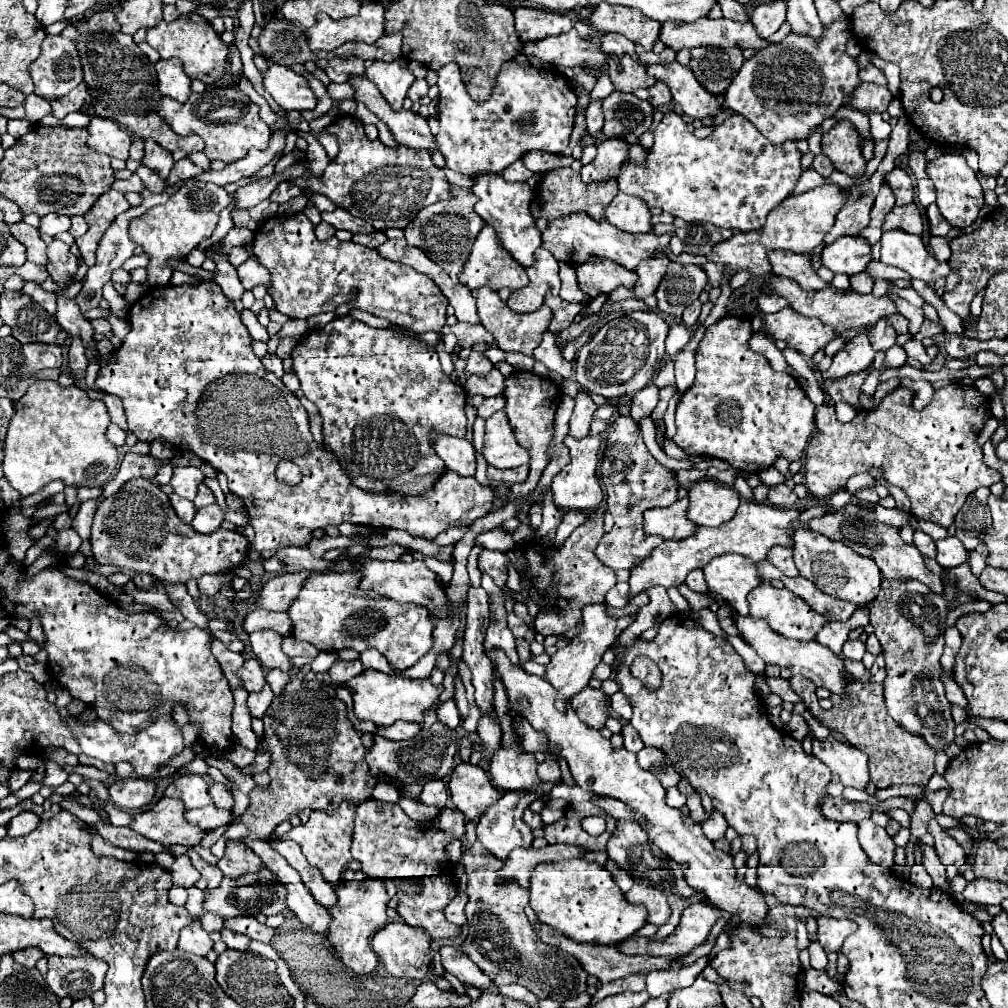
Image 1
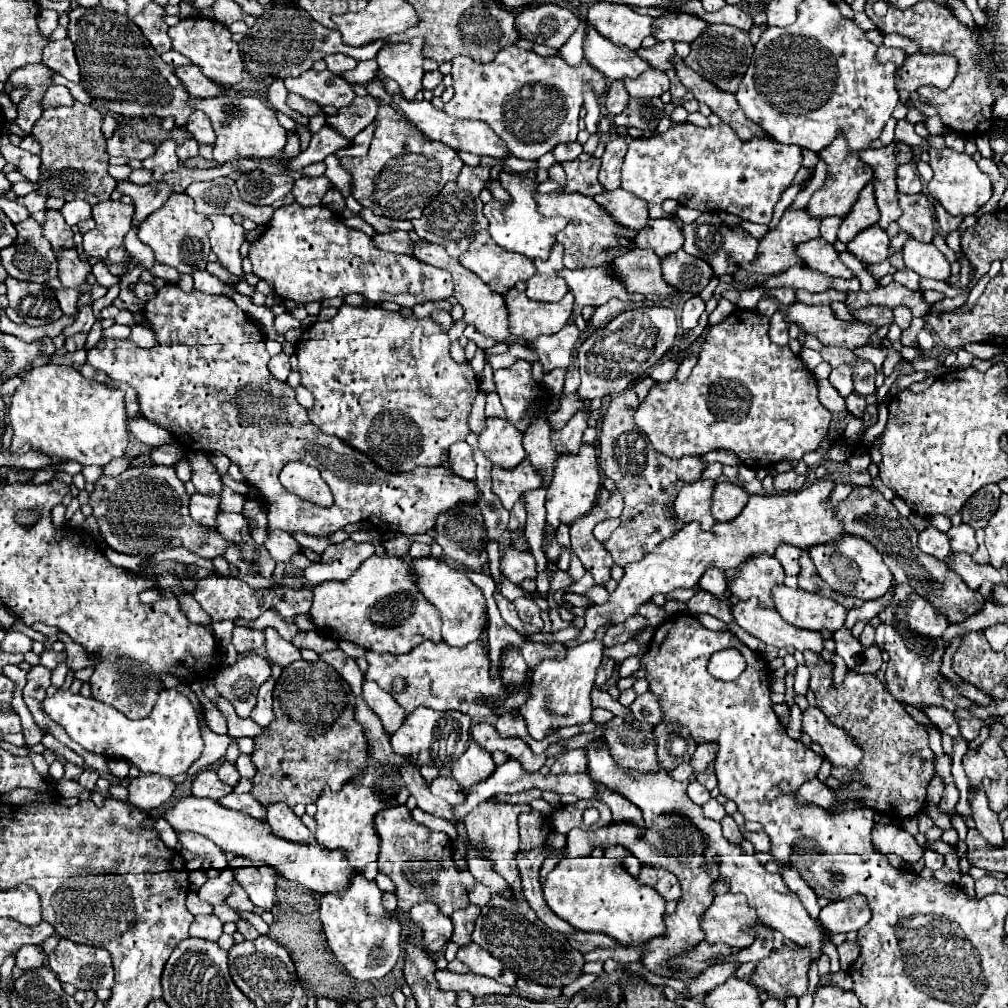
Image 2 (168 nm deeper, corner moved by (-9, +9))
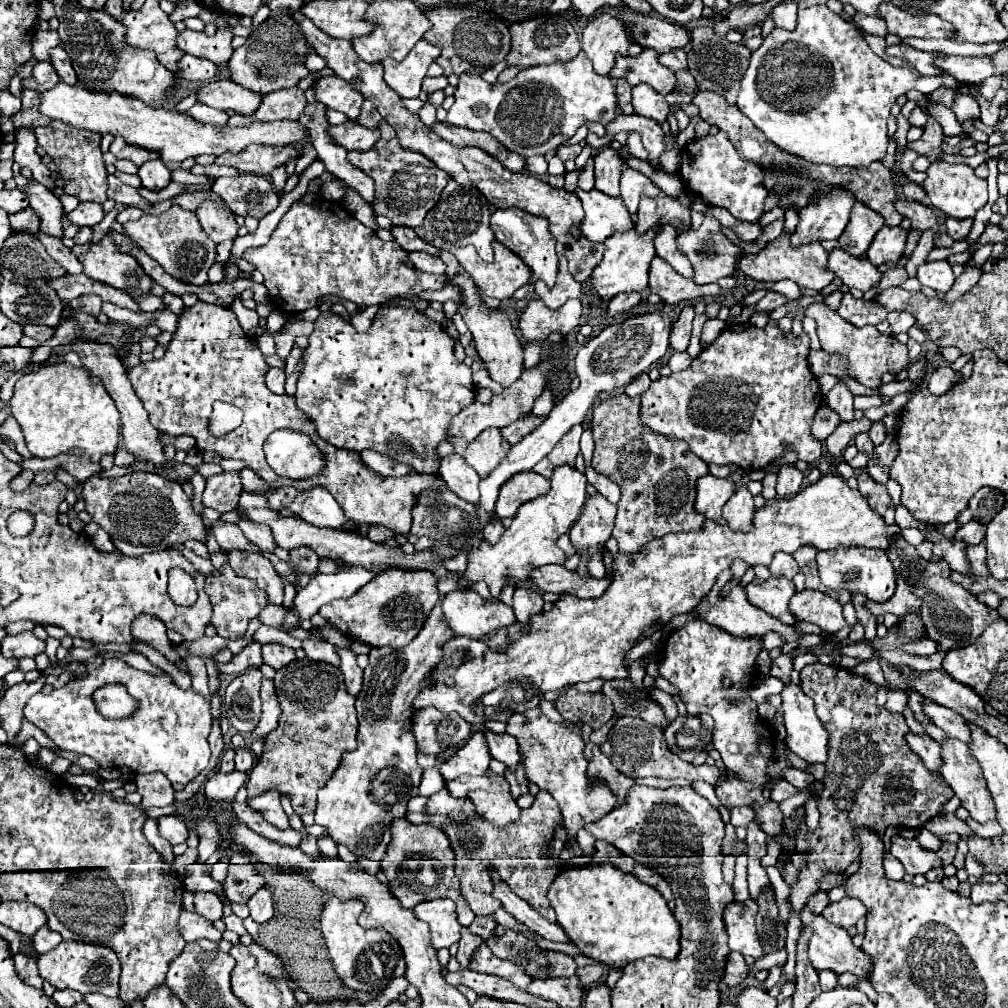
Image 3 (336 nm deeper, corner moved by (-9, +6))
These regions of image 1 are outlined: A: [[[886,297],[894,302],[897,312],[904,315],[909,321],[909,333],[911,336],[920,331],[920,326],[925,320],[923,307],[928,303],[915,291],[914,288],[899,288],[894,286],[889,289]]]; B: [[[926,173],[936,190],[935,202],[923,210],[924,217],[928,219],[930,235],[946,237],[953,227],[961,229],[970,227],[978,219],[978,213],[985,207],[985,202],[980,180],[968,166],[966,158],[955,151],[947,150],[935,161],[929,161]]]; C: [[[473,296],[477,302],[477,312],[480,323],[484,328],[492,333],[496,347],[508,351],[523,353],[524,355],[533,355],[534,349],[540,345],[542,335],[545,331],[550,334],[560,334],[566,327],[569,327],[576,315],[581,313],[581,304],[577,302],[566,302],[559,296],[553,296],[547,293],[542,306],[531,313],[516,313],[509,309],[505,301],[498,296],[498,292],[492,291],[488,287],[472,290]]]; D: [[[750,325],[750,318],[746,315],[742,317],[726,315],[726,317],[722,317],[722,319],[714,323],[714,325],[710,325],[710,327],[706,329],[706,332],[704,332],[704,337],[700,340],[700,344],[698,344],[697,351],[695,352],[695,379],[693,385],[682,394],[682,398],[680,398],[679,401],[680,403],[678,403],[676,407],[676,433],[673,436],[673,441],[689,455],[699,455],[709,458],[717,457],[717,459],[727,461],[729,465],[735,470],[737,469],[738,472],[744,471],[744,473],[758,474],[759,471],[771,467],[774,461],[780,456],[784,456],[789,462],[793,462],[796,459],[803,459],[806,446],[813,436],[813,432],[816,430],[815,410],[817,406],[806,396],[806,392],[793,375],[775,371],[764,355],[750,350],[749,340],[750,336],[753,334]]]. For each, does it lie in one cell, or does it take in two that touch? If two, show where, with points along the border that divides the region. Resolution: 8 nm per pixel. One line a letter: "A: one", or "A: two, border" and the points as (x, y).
A: two, border (887, 294), (893, 292), (921, 308)
B: two, border (935, 201), (939, 213), (952, 227)
C: two, border (544, 302), (551, 311), (547, 330)
D: one

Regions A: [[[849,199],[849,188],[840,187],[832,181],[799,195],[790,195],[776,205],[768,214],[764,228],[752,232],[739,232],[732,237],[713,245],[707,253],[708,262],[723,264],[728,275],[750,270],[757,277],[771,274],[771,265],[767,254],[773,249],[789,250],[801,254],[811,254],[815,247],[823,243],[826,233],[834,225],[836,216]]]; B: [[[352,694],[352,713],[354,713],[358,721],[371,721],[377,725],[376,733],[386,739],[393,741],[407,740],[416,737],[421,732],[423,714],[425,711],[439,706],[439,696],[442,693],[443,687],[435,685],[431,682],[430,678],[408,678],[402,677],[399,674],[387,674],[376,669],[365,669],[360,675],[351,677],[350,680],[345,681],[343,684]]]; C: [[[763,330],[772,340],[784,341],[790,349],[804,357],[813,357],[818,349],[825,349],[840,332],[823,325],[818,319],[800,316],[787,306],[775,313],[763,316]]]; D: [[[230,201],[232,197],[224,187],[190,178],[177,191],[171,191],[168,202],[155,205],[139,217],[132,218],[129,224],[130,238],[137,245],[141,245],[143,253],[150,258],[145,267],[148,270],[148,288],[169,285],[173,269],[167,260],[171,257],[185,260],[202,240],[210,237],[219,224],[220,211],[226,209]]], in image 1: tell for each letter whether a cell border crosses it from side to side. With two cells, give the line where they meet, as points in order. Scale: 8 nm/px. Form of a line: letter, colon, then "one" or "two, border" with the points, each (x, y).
A: one
B: two, border (420, 724), (412, 720), (398, 719), (392, 724), (378, 726)
C: one
D: one

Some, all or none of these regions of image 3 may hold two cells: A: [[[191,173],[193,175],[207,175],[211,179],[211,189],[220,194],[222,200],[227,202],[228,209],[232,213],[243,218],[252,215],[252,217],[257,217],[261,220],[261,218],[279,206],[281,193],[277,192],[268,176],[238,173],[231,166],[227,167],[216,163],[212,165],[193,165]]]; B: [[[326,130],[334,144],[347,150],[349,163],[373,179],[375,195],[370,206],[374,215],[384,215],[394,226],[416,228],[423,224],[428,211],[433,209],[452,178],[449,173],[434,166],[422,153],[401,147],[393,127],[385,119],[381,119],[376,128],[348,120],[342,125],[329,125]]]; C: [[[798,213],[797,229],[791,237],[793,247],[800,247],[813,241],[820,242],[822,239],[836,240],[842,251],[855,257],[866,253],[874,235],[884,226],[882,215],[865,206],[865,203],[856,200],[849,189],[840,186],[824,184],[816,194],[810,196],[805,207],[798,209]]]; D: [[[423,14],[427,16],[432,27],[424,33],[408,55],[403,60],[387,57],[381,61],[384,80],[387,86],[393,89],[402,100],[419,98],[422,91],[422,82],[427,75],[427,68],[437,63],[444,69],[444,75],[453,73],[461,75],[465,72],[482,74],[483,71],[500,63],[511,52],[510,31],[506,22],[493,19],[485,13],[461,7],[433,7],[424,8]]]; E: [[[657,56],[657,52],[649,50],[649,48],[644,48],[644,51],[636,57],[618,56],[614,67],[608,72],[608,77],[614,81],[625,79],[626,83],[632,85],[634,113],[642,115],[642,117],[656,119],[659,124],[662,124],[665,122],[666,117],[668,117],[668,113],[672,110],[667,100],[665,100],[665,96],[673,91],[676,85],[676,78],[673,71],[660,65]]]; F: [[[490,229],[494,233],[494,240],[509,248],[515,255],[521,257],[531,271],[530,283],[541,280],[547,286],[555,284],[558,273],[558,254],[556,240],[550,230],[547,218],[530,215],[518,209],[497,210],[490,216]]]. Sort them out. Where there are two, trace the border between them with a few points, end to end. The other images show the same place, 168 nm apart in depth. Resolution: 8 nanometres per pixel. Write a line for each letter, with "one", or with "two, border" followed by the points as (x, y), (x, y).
A: two, border (238, 173), (233, 176), (219, 176), (211, 181)
B: two, border (376, 128), (379, 137), (367, 150), (350, 150), (348, 152)
C: two, border (856, 200), (844, 229), (835, 239)
D: two, border (422, 39), (431, 42), (439, 49), (439, 53), (433, 59), (434, 61)
E: two, border (632, 86), (639, 82), (644, 82), (664, 96)
F: one

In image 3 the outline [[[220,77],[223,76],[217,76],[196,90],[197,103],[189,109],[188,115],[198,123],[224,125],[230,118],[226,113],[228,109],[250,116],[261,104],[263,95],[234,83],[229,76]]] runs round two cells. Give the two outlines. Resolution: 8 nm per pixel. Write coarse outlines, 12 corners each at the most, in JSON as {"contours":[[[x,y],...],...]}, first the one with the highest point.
{"contours":[[[217,76],[198,87],[197,101],[254,115],[263,95]],[[197,101],[188,115],[198,123],[218,126],[230,118],[225,110],[217,110]]]}

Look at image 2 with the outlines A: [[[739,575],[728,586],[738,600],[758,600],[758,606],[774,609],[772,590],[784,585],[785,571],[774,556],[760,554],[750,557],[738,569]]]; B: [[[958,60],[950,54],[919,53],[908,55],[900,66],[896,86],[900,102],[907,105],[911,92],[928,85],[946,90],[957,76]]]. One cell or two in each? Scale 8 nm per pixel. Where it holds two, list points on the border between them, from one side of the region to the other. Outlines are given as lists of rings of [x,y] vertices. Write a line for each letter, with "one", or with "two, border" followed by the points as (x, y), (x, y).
A: one
B: one

